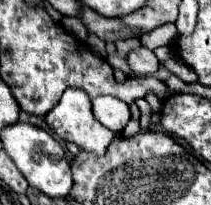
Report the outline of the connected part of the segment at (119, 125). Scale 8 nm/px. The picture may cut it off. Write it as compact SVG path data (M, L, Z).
M99 96L93 100L93 116L111 132L121 132L131 114L129 114L129 106L125 102L121 102L119 98L113 96Z

